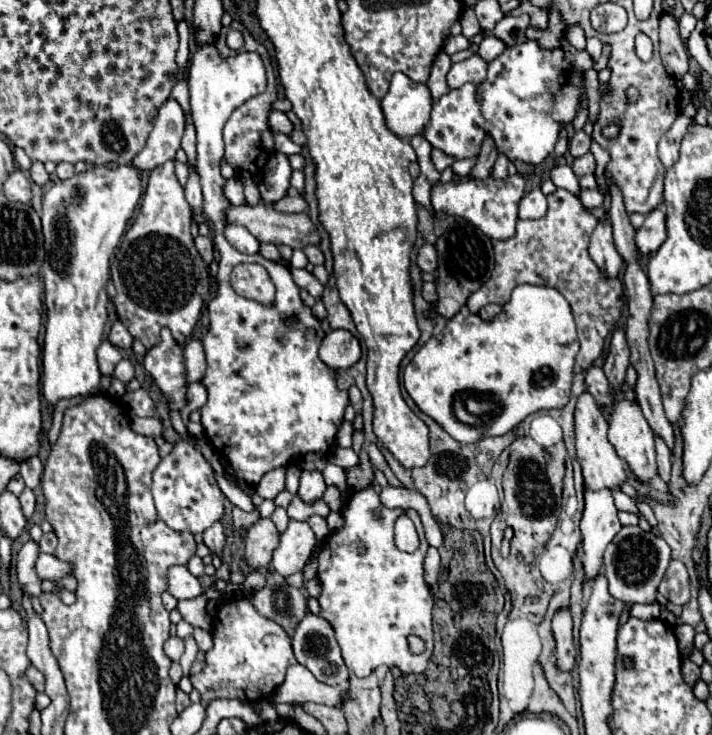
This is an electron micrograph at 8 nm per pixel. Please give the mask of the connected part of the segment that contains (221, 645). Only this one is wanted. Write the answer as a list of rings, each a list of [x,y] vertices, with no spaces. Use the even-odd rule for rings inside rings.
[[[241,594],[235,598],[229,598],[227,602],[223,602],[221,610],[217,612],[217,618],[213,622],[213,648],[205,654],[207,664],[199,674],[191,676],[193,688],[201,694],[201,704],[207,708],[215,698],[221,700],[229,700],[229,698],[237,698],[241,702],[257,702],[263,700],[267,696],[271,696],[285,680],[285,670],[295,664],[295,656],[293,656],[293,648],[291,648],[291,638],[287,636],[287,632],[271,622],[265,620],[249,602],[249,594]]]

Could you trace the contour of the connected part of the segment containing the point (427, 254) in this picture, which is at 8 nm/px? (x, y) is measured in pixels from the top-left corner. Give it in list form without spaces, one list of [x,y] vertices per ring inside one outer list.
[[[425,244],[425,246],[419,250],[417,264],[419,264],[419,268],[421,268],[423,272],[435,272],[435,270],[437,270],[437,252],[435,252],[435,246]]]

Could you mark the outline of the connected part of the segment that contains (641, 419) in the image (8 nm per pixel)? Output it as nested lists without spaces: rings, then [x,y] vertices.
[[[619,400],[613,408],[611,422],[609,422],[609,442],[613,444],[615,452],[619,458],[623,458],[629,466],[629,470],[639,476],[641,480],[651,480],[657,476],[657,466],[655,466],[655,446],[653,446],[653,430],[649,428],[641,408],[633,400]]]

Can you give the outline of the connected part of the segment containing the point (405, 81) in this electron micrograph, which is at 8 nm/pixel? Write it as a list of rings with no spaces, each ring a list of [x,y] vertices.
[[[395,72],[389,92],[381,98],[381,110],[387,128],[399,138],[413,138],[425,132],[431,114],[431,94],[425,84],[409,80],[405,74]]]

